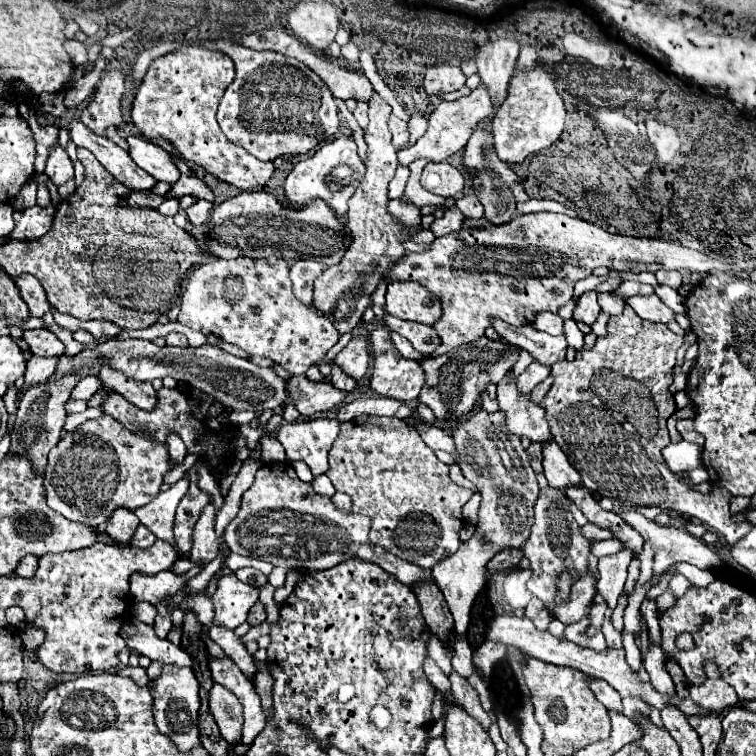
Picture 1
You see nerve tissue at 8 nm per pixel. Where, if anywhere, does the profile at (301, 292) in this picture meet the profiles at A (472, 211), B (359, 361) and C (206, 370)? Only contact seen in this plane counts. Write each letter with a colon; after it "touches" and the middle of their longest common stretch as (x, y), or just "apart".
A: apart
B: apart
C: apart

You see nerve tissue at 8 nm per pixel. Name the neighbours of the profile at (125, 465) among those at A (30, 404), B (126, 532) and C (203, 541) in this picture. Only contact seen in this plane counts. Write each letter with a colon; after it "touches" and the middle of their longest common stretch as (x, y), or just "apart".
A: touches (50, 450)
B: touches (116, 510)
C: apart

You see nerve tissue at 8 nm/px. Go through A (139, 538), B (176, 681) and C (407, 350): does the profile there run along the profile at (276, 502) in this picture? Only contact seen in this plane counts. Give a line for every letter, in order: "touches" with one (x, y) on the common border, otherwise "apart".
A: apart
B: apart
C: apart

